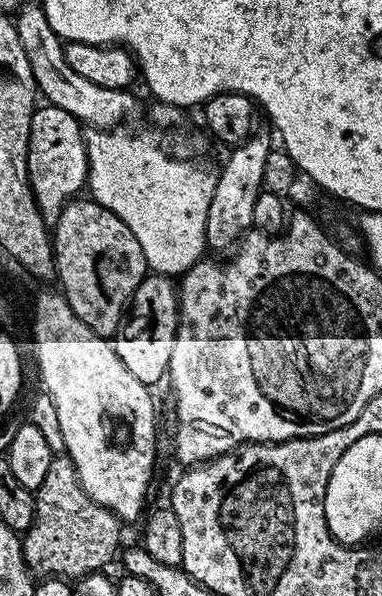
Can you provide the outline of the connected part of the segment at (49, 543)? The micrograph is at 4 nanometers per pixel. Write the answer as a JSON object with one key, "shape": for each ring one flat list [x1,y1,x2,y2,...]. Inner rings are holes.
{"shape":[[54,454,51,460,51,468,47,468,47,480,35,491,35,520,31,528,24,531,21,538,21,551,25,557,25,563,29,565,29,573,38,579,64,578,66,580,80,580,88,574,96,574,106,569,109,561,118,557,122,549,121,519,114,516,110,510,103,508,87,496,79,476,75,472,75,464,69,459,69,455]]}

